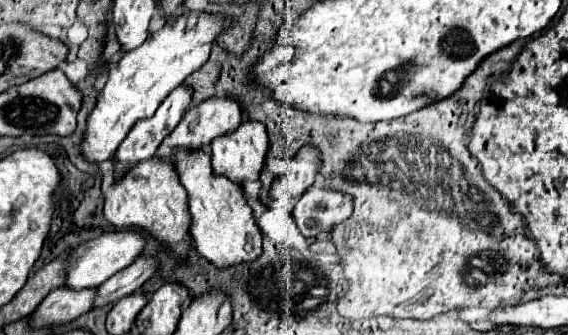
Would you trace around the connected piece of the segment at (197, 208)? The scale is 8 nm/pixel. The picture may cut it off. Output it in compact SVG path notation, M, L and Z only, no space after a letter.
M175 148L173 156L177 162L179 182L187 192L191 236L197 252L219 268L255 260L261 254L261 230L243 198L241 186L231 182L227 176L213 172L211 154L207 150L195 152L193 148Z

